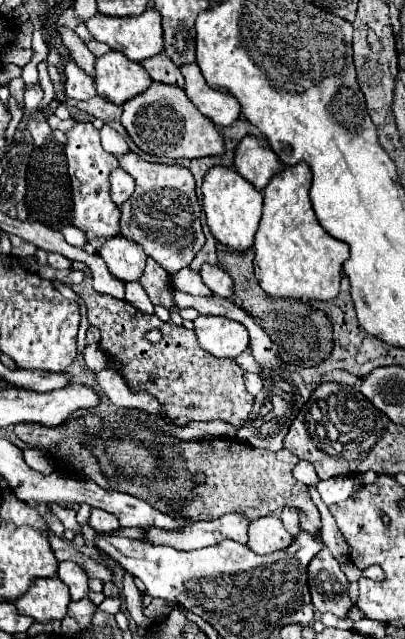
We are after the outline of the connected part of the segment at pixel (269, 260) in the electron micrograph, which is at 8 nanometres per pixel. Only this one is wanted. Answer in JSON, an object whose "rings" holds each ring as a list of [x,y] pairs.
{"rings":[[[298,163],[272,177],[264,189],[264,213],[254,237],[254,271],[260,287],[270,297],[330,301],[340,293],[342,263],[348,259],[350,247],[328,235],[318,223],[308,197],[310,183],[310,167],[306,163]]]}

